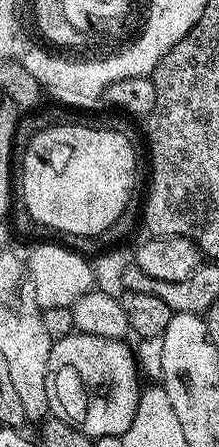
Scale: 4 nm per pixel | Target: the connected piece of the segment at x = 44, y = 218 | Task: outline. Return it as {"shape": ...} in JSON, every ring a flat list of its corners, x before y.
{"shape":[[51,126,40,134,31,138,27,151,23,154,23,202,22,205,41,225,51,230,60,230,66,234,80,234,81,236,93,236,105,232,113,220,124,217,128,213,127,205,131,202,131,193,135,190,135,150,131,142,123,134,115,130,102,130,99,126]]}

